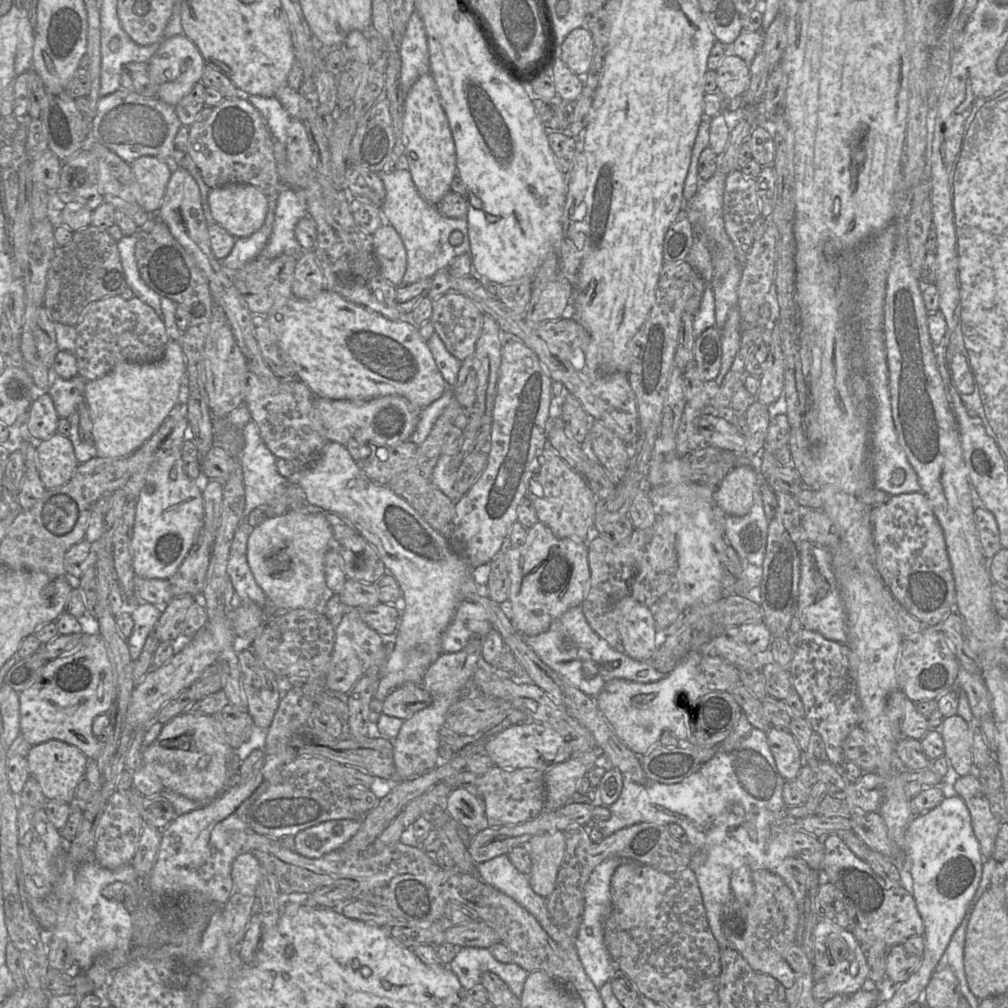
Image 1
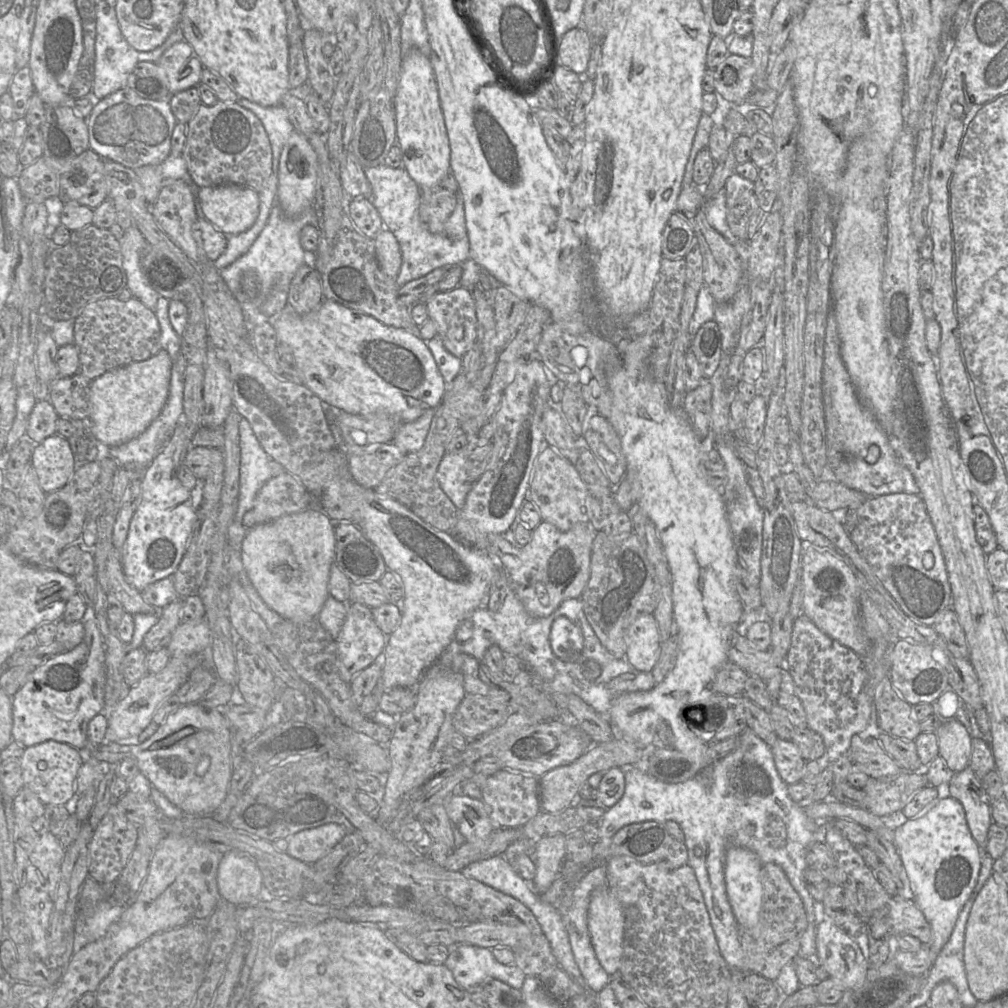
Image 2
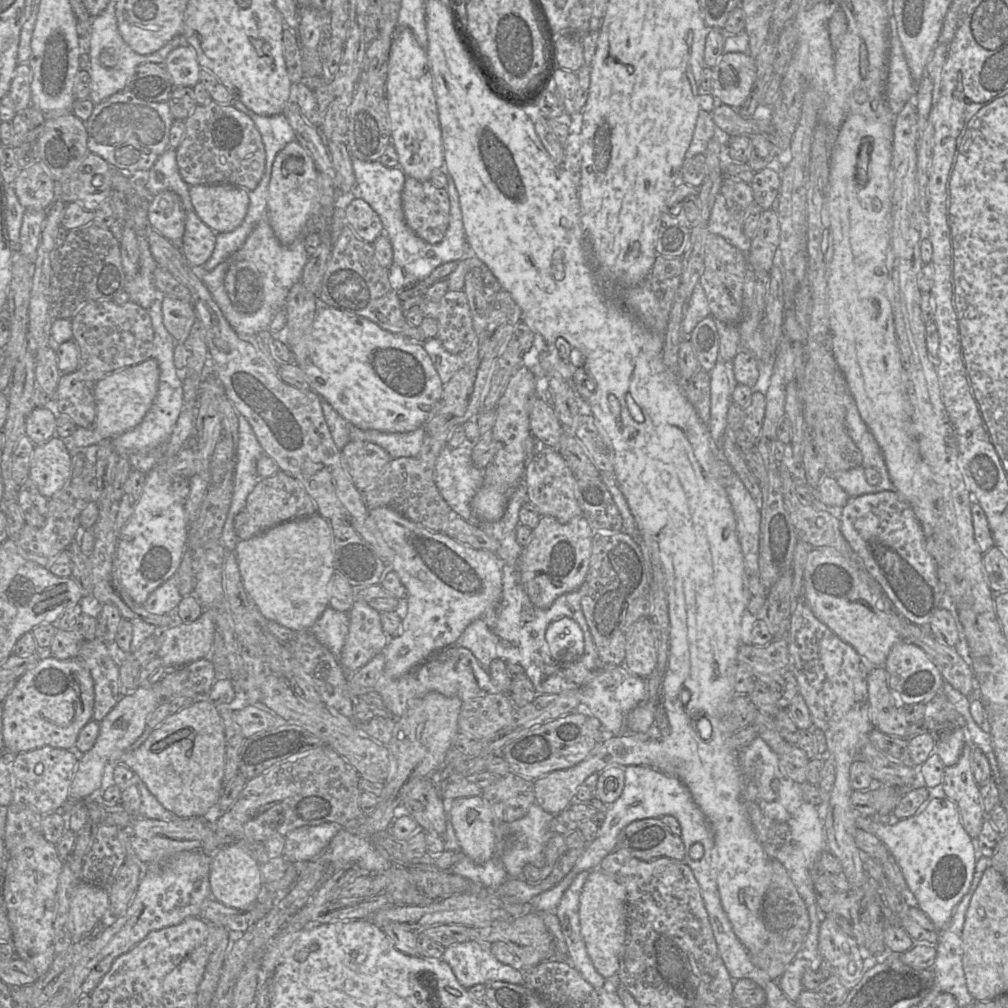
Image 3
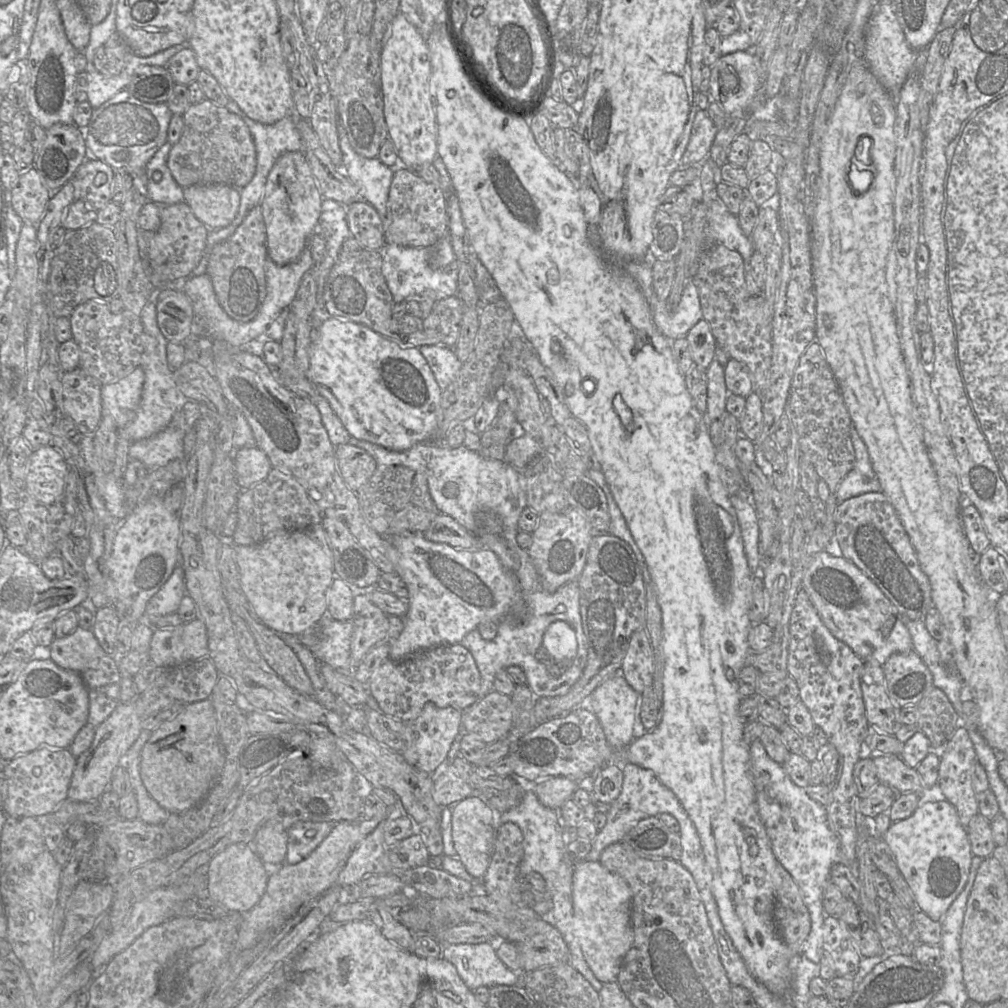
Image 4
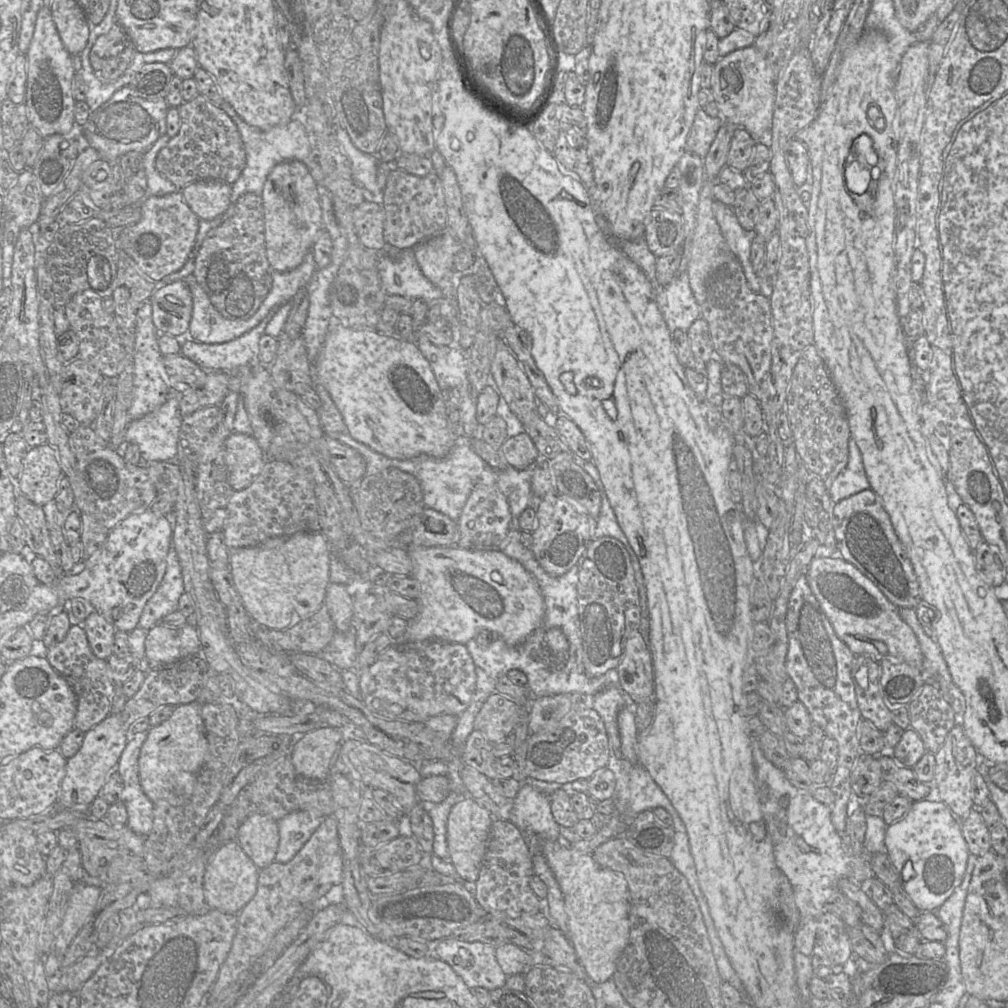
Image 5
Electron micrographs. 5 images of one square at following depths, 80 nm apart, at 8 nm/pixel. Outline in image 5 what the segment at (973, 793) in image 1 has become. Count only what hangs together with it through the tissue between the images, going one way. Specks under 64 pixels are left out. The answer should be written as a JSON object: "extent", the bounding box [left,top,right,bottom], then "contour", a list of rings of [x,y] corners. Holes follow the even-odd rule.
{"extent":[932,725,977,821],"contour":[[[955,725],[934,756],[935,770],[932,784],[938,788],[941,801],[948,806],[958,820],[962,821],[975,808],[973,803],[973,777],[977,772],[977,752],[962,726]]]}

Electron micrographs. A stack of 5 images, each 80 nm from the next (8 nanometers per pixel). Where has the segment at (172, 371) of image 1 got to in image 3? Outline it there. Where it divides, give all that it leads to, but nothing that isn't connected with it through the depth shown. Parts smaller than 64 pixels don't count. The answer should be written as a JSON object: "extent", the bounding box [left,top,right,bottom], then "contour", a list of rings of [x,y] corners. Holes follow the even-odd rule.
{"extent":[94,357,159,438],"contour":[[[150,357],[139,364],[116,370],[94,384],[96,415],[94,431],[104,438],[114,438],[138,425],[157,394],[159,367]]]}

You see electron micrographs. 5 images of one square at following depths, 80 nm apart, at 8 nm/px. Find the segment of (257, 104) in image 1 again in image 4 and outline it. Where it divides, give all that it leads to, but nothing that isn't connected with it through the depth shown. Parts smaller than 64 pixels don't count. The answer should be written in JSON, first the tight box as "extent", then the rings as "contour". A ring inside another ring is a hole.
{"extent":[226,100,304,201],"contour":[[[229,100],[226,108],[238,115],[248,126],[256,148],[256,171],[252,180],[239,189],[240,201],[243,192],[261,192],[262,183],[276,160],[285,152],[300,151],[304,153],[304,145],[297,127],[291,117],[285,117],[274,124],[267,125],[248,117],[237,105]]]}

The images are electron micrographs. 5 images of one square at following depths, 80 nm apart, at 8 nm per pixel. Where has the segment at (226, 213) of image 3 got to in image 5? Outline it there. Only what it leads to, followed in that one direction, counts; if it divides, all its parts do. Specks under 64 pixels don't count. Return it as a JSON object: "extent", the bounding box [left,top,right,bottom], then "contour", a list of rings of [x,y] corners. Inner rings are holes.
{"extent":[180,180,232,220],"contour":[[[198,180],[180,191],[191,210],[202,220],[212,220],[224,213],[232,194],[230,184],[216,180]]]}

